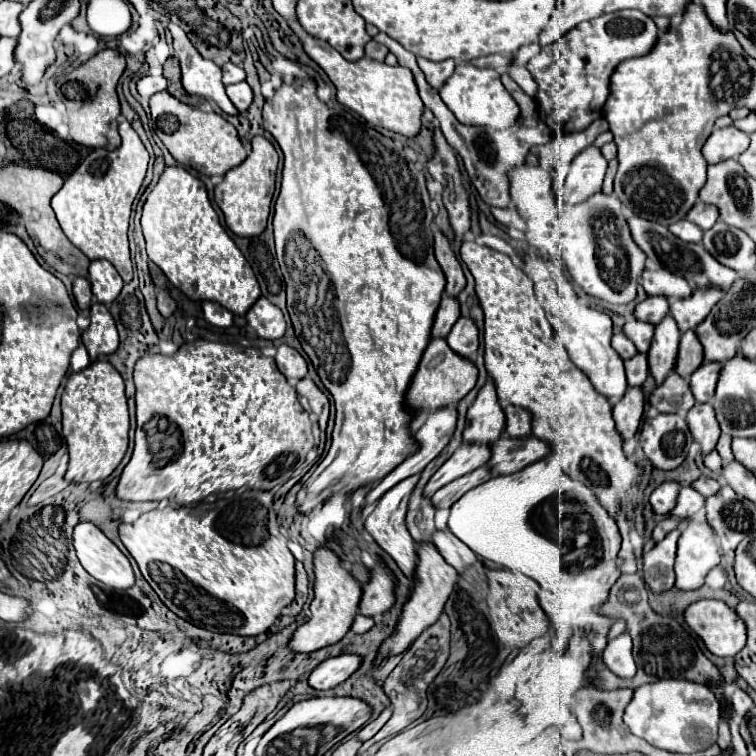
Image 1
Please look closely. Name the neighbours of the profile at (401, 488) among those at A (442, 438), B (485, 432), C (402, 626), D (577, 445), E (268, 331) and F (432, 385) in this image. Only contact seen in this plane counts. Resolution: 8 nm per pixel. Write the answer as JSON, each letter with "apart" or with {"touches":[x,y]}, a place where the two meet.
{"A":{"touches":[406,477]},"B":"apart","C":{"touches":[417,562]},"D":"apart","E":"apart","F":"apart"}

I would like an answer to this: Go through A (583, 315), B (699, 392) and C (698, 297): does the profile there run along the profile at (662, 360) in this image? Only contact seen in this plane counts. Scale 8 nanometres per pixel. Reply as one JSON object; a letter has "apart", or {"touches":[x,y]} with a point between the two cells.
{"A":"apart","B":"apart","C":{"touches":[676,322]}}

